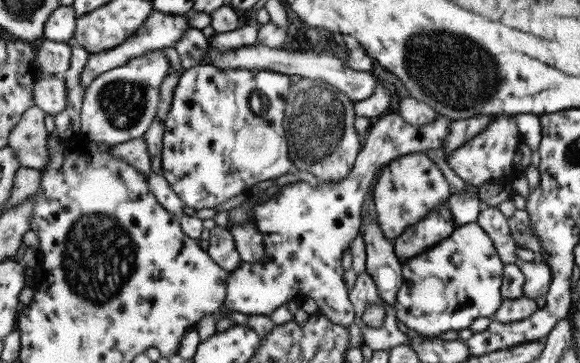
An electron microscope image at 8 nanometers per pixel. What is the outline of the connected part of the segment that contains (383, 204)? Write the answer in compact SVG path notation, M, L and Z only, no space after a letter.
M414 153L390 162L375 184L373 193L377 221L385 236L398 238L410 226L424 219L434 208L444 205L450 199L451 186L439 166L425 153Z

